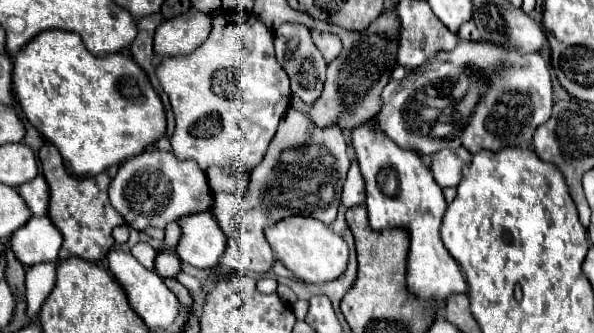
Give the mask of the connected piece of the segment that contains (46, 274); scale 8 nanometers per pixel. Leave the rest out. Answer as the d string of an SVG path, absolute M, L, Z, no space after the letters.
M56 263L32 265L26 271L26 303L30 317L38 315L42 303L46 301L54 285L56 285Z

